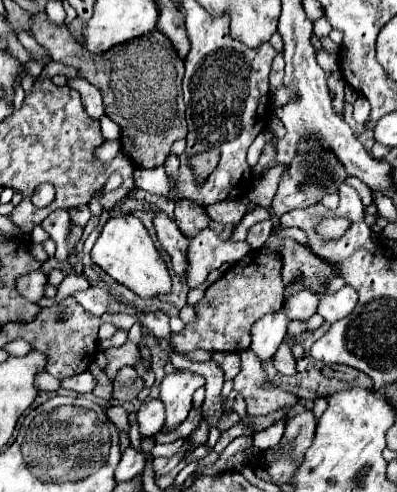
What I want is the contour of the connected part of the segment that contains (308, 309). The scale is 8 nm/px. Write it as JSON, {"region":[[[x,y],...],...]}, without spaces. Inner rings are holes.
{"region":[[[306,289],[288,303],[288,317],[290,319],[308,319],[316,313],[316,307],[318,307],[318,295]]]}

